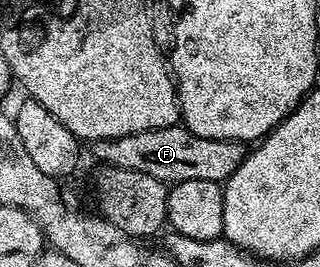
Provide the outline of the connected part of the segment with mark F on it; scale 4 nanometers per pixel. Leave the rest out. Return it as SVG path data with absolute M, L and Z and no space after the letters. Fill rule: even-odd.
M181 123L167 128L144 130L140 134L128 134L124 138L95 140L92 148L95 158L100 162L99 165L152 174L152 178L167 186L189 180L222 184L229 176L236 174L248 151L243 141L200 138L189 132Z

